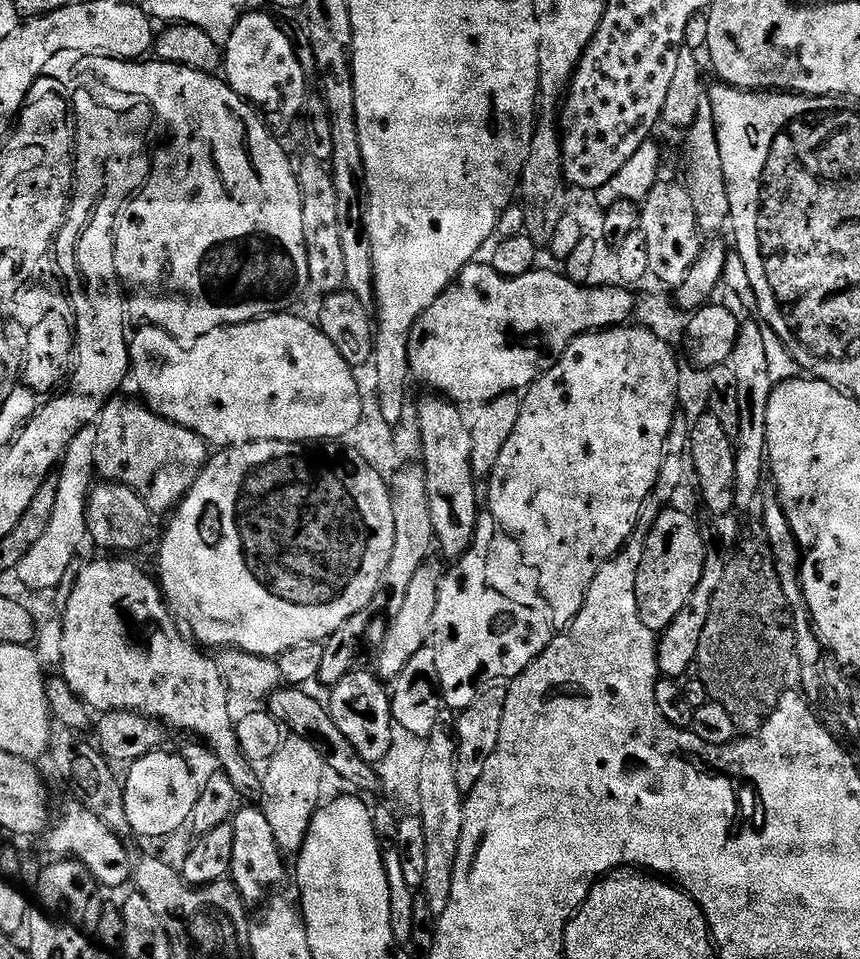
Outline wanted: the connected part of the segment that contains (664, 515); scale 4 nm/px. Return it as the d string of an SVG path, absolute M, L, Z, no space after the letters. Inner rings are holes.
M669 506L658 514L650 530L650 538L646 538L642 566L638 566L638 614L648 629L657 634L664 633L690 601L694 588L702 579L703 564L706 562L705 533L700 533L690 513L676 507Z

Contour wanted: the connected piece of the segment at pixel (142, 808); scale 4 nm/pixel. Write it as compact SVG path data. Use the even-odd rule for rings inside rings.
M157 750L142 758L131 761L127 765L128 777L123 777L124 814L123 819L140 836L172 836L180 827L187 825L192 819L192 811L198 802L201 785L197 782L192 768L180 756L175 756L169 750Z

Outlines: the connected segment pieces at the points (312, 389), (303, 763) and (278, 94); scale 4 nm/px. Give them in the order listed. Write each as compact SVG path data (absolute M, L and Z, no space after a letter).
M277 314L275 316L261 316L258 320L252 320L247 324L236 324L214 330L206 334L196 343L193 343L187 350L188 361L184 364L180 376L171 376L167 371L158 377L153 378L150 387L147 389L147 407L158 413L162 418L190 430L203 438L205 444L216 450L234 448L237 444L253 444L255 440L281 440L291 444L308 444L309 442L320 442L316 440L328 440L324 442L340 442L344 436L350 435L358 426L362 418L362 398L359 397L358 384L354 380L352 367L344 361L342 354L334 350L334 342L326 338L326 334L320 332L315 323L303 320L296 314Z
M289 735L272 760L267 762L263 771L265 772L262 772L262 795L258 800L259 807L263 808L266 822L270 822L270 827L274 829L274 838L281 852L299 853L304 845L310 822L322 803L320 791L324 788L324 776L326 777L324 758L316 745L311 744L309 740Z
M245 11L234 26L234 34L222 48L222 76L229 88L262 113L272 130L299 117L310 93L290 38L280 29L277 17L264 12Z

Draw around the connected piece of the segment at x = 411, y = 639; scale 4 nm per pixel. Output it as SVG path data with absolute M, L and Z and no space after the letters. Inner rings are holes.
M432 558L420 567L418 574L414 574L410 587L406 589L406 602L402 602L402 610L398 610L398 614L391 617L389 624L392 625L380 644L380 657L377 658L374 668L381 681L395 681L399 673L406 669L410 658L429 643L434 622L434 606L438 606L438 586L445 571L445 565L439 559Z

